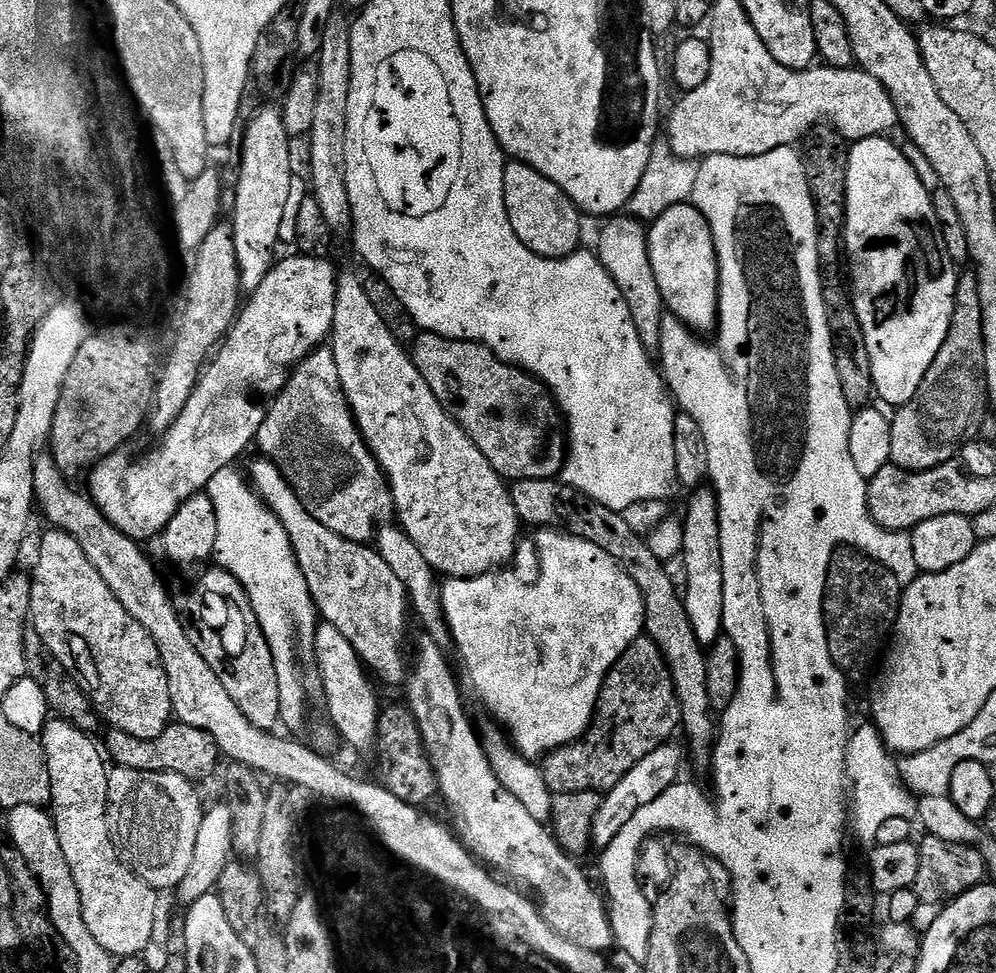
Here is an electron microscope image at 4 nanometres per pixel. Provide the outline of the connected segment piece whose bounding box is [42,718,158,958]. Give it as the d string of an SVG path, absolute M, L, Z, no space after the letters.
M52 718L44 727L42 741L52 783L50 815L56 821L62 850L70 862L70 870L74 874L74 882L78 886L78 894L82 898L82 912L86 918L86 926L90 926L91 933L98 938L100 945L107 952L112 953L113 957L138 956L145 951L143 948L151 942L152 935L156 932L156 896L158 896L158 892L157 889L150 887L142 877L136 875L118 851L108 807L110 768L106 763L105 753L101 751L98 744L98 749L96 749L96 744L92 740L95 739L89 733L75 728L68 720Z

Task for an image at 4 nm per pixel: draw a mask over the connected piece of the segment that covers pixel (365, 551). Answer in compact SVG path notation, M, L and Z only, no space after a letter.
M261 459L252 464L250 483L282 522L308 583L312 603L317 609L320 607L323 621L338 626L338 630L346 634L350 646L354 646L357 656L373 673L376 671L388 684L403 685L406 680L404 635L408 632L408 616L410 620L410 597L404 583L394 570L390 570L386 558L377 554L375 547L348 540L322 526L322 522L306 510L300 495L275 461Z

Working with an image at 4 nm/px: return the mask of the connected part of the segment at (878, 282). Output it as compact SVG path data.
M871 136L865 140L857 140L848 150L848 169L846 170L846 218L842 233L842 248L846 260L852 263L852 288L850 301L852 309L858 314L858 322L862 326L862 334L866 334L866 350L870 350L870 370L876 387L875 395L880 396L891 406L899 406L910 402L918 394L918 386L922 386L922 378L926 378L926 370L938 358L938 350L942 350L942 342L946 342L946 334L950 330L950 318L954 314L954 298L956 297L957 265L952 263L948 251L942 246L940 229L936 223L932 192L929 185L922 182L916 172L915 163L904 157L904 152L896 144L891 144L884 136Z

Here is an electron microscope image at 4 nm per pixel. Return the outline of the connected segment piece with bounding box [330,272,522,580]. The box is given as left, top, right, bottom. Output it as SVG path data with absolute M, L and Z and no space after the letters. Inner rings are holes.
M352 272L345 276L343 273L336 282L330 347L334 360L338 362L340 384L356 424L388 477L397 521L403 531L414 539L426 562L441 577L460 580L505 567L515 557L522 539L522 521L512 501L509 485L494 470L487 451L468 437L464 425L452 417L430 390L429 383L422 378L405 345L396 340L390 330L386 330L386 322L382 322L378 310L374 310L365 281L359 280Z

